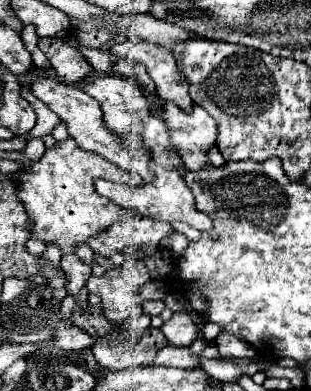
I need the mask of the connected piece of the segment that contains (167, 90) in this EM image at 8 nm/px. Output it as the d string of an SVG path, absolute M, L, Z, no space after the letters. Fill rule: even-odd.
M142 41L140 61L146 65L150 79L156 83L158 95L164 97L166 101L176 103L182 111L192 113L194 103L188 95L190 83L186 81L186 77L182 77L178 69L178 61L176 57L172 57L172 51L156 43Z

